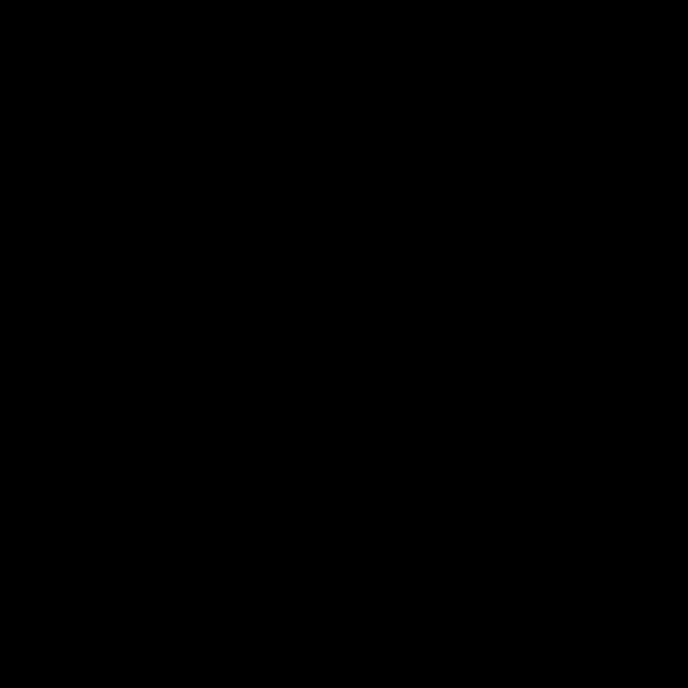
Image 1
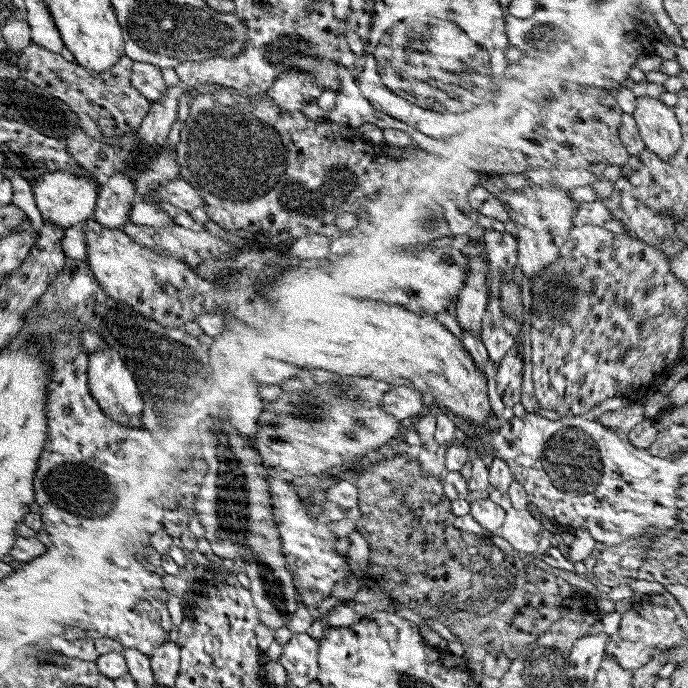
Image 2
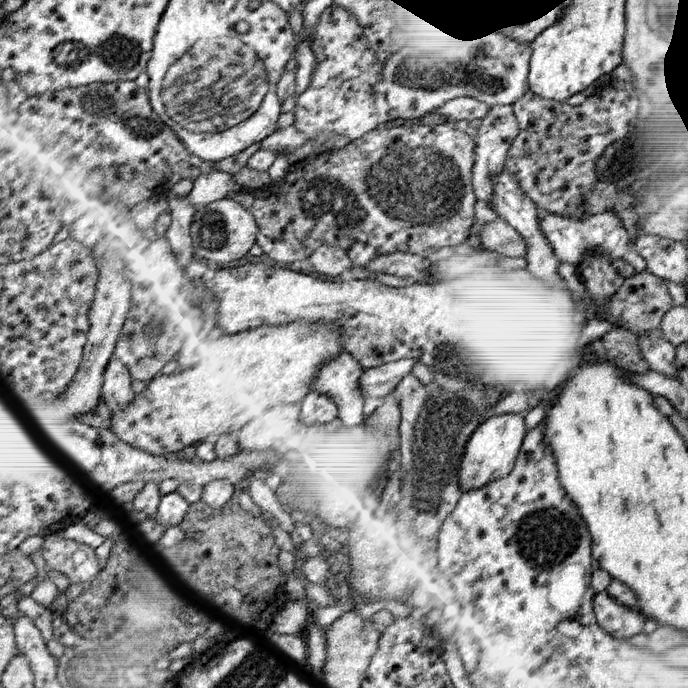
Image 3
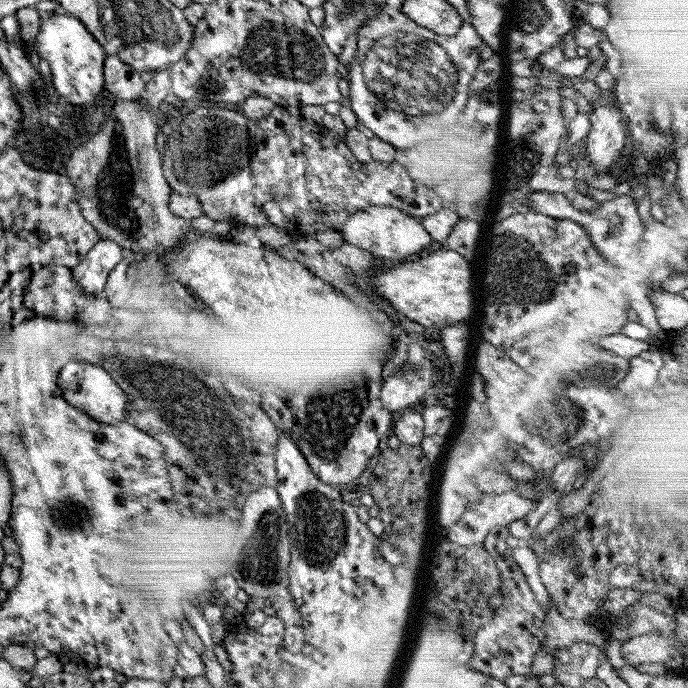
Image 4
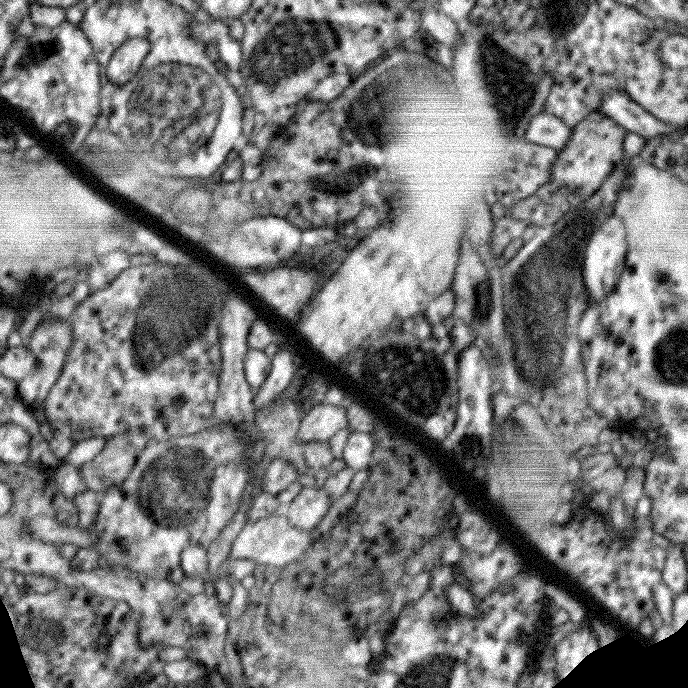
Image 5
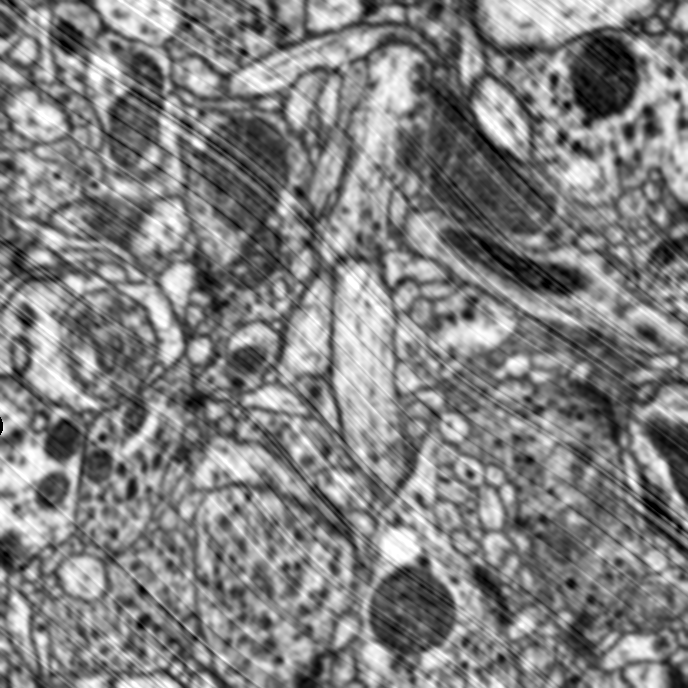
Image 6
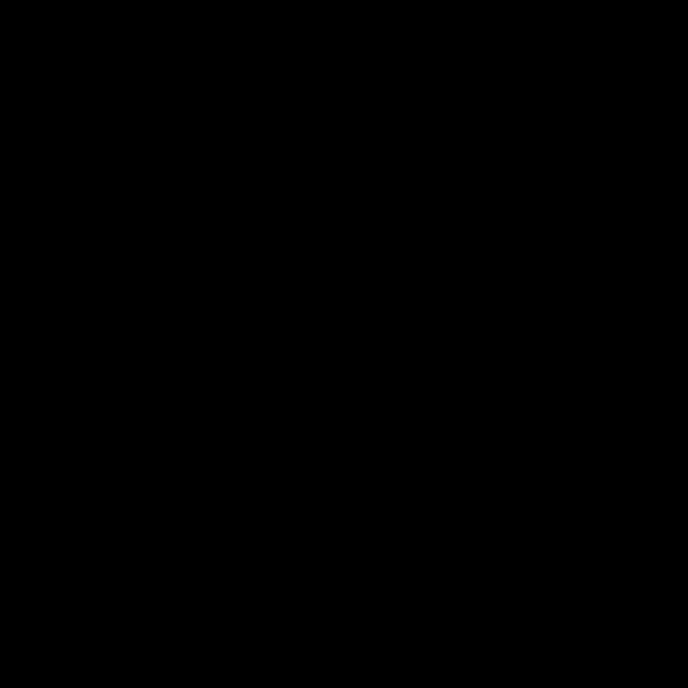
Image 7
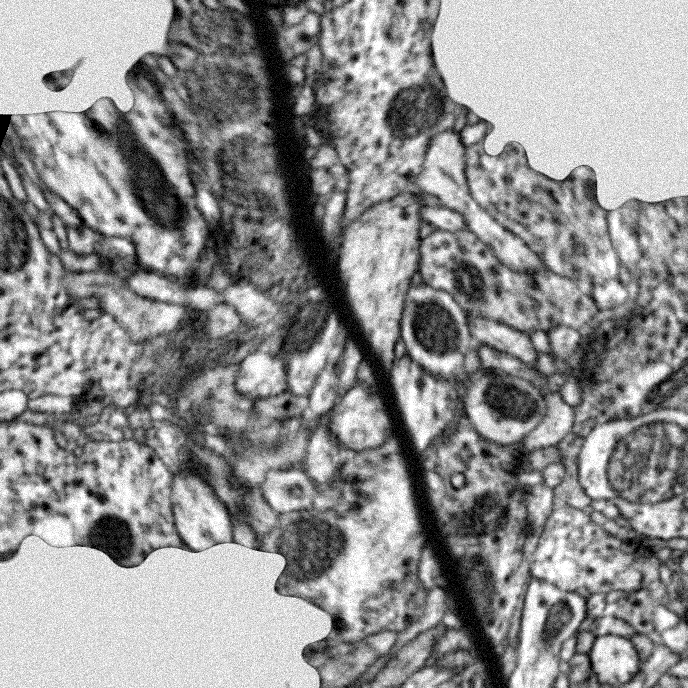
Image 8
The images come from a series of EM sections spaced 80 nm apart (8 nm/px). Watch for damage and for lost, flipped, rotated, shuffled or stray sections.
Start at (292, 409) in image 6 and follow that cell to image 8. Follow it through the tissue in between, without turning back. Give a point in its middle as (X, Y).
(501, 338)

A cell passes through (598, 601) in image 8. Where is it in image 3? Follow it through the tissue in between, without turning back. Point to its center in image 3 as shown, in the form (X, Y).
(373, 1)

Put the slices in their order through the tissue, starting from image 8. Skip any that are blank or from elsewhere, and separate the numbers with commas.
8, 3, 6, 2, 5, 4

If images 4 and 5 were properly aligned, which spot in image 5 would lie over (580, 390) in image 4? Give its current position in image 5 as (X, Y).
(139, 480)

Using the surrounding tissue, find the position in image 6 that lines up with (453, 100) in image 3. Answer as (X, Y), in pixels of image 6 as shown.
(159, 119)

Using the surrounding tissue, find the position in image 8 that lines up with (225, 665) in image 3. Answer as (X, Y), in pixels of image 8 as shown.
(163, 143)

